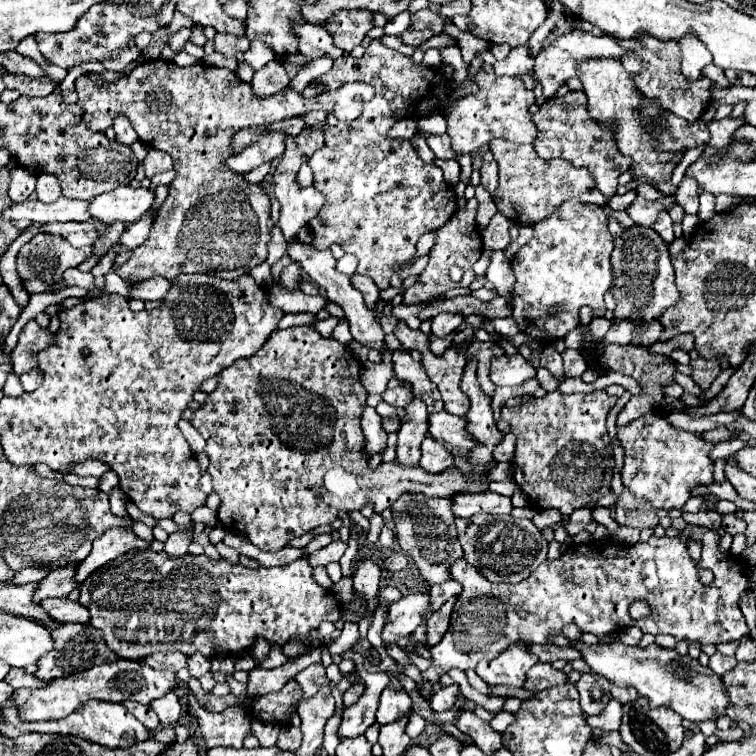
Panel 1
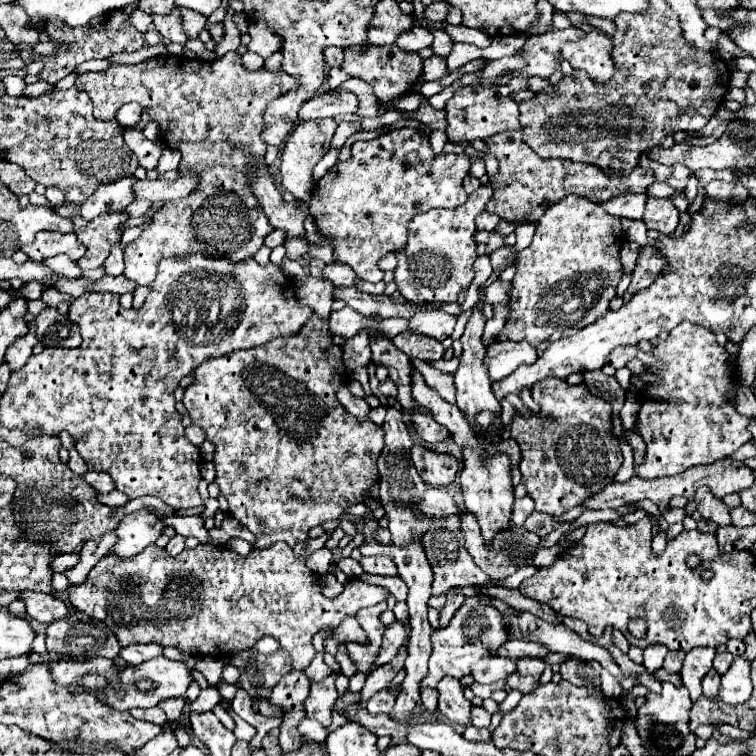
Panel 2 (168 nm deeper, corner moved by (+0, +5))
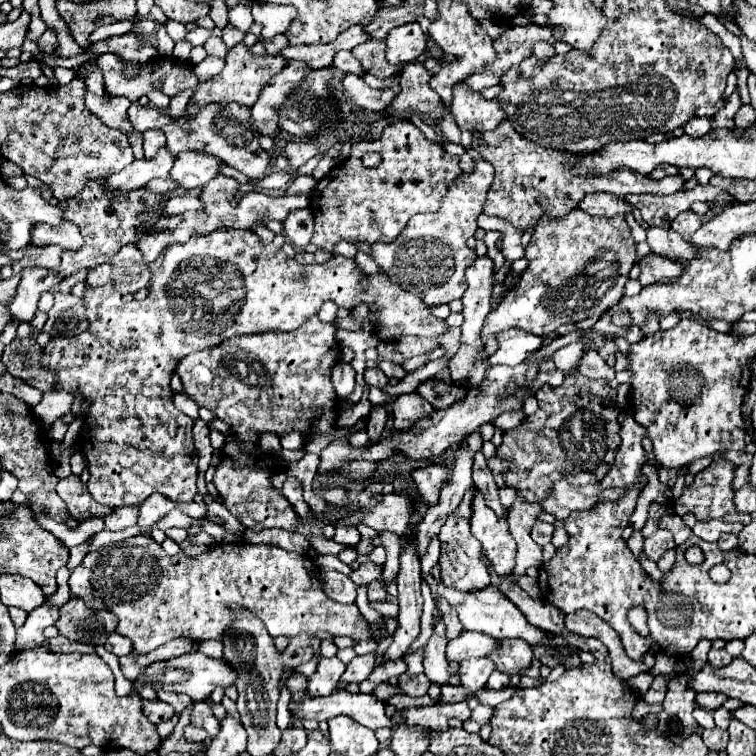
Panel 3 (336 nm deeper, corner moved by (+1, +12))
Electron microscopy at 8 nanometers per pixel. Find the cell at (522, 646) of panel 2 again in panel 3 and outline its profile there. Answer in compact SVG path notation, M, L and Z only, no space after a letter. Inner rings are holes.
M466 632L458 636L458 640L448 642L448 660L450 662L462 662L472 656L488 656L490 652L498 652L500 640L494 640L492 636L482 636L480 632Z

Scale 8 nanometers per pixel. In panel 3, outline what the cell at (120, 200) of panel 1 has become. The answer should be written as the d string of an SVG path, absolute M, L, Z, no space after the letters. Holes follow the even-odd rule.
M180 152L170 170L170 180L178 182L178 186L184 190L202 188L218 174L218 166L220 166L220 160L210 154Z

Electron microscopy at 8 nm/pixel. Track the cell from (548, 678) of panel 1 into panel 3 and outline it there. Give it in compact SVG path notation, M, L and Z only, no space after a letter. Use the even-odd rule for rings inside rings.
M502 640L502 650L496 654L490 654L488 658L496 664L500 672L514 676L530 668L532 656L534 656L532 646L526 644L524 640Z

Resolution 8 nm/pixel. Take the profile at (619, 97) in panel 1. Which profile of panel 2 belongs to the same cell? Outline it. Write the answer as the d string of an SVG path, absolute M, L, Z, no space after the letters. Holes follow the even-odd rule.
M591 29L585 33L583 39L563 43L561 55L565 61L571 63L573 69L587 71L593 79L605 83L615 73L611 49L613 49L613 41L605 33Z

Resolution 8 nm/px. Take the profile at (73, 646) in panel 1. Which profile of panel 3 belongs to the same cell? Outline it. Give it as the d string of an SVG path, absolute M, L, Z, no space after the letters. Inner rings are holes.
M70 598L60 608L60 618L56 620L58 634L72 642L84 644L106 644L108 636L116 630L116 616L108 610L92 610L80 598Z

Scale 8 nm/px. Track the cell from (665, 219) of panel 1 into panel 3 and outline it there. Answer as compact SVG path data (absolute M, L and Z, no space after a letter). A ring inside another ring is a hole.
M696 186L692 190L682 190L682 192L674 192L670 196L652 196L652 194L640 194L634 196L630 194L630 204L634 204L634 208L640 210L640 216L650 224L650 226L662 226L668 228L672 224L672 220L690 208L692 202L696 200L718 200L718 202L728 202L734 200L728 192L714 188L714 186Z

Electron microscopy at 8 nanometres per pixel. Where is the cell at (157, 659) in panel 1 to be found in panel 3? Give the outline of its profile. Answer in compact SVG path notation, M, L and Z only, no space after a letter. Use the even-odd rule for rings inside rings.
M114 632L114 636L110 636L106 640L104 646L106 646L108 652L112 652L116 656L126 656L128 652L134 652L134 644L130 644L130 640L126 640L126 636L116 634L116 632Z

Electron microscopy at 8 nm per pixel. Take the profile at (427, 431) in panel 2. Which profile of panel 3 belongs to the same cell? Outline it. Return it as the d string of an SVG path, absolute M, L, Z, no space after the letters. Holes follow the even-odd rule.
M412 392L412 394L398 396L392 404L392 412L394 412L394 428L406 430L406 428L412 428L418 420L422 420L422 416L430 416L434 408L420 394Z

